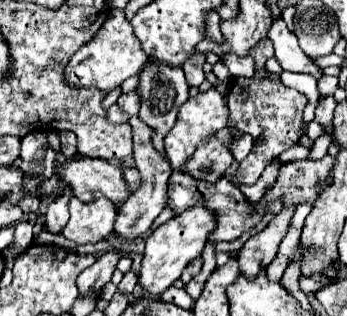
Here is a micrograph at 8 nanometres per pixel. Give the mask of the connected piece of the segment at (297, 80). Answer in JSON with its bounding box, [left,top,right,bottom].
[280,71,318,134]

